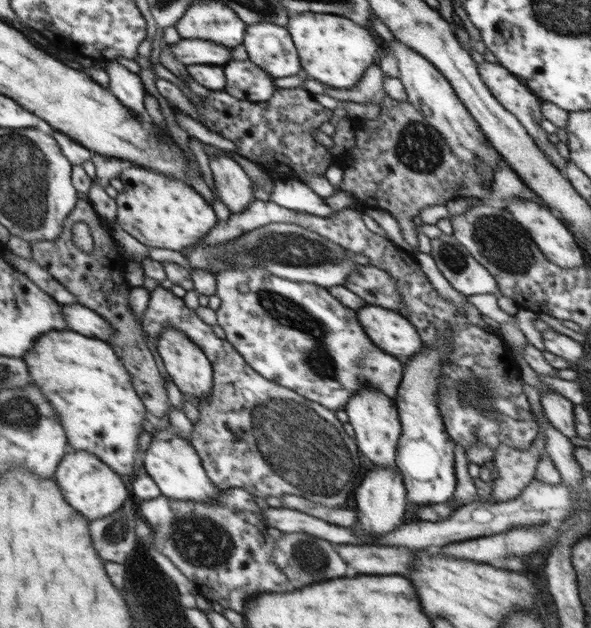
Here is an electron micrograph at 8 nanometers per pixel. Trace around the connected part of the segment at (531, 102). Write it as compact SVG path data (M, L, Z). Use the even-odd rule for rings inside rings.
M480 63L477 65L480 78L491 92L491 95L500 102L510 113L513 113L524 126L524 129L533 137L538 148L550 158L550 162L560 171L564 171L568 160L558 153L556 144L550 142L550 134L541 126L543 114L541 113L541 101L531 92L522 81L514 76L511 71L496 63Z

